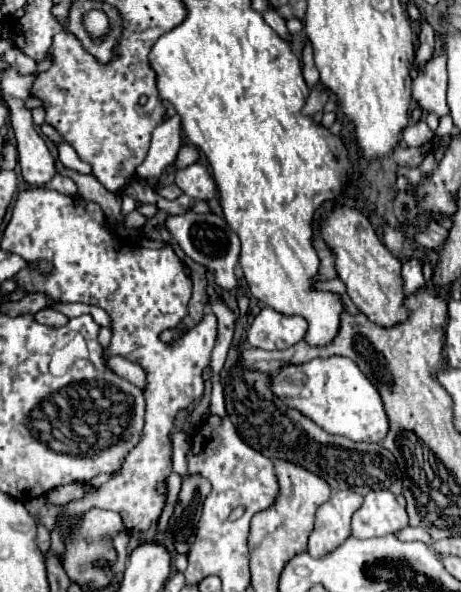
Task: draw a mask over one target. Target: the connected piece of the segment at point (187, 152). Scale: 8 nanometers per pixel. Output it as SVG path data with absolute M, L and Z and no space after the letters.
M184 145L184 147L180 149L180 153L178 153L178 157L176 157L174 165L176 165L178 169L184 169L184 167L188 167L188 165L196 163L196 159L198 159L198 151L196 151L196 147Z

